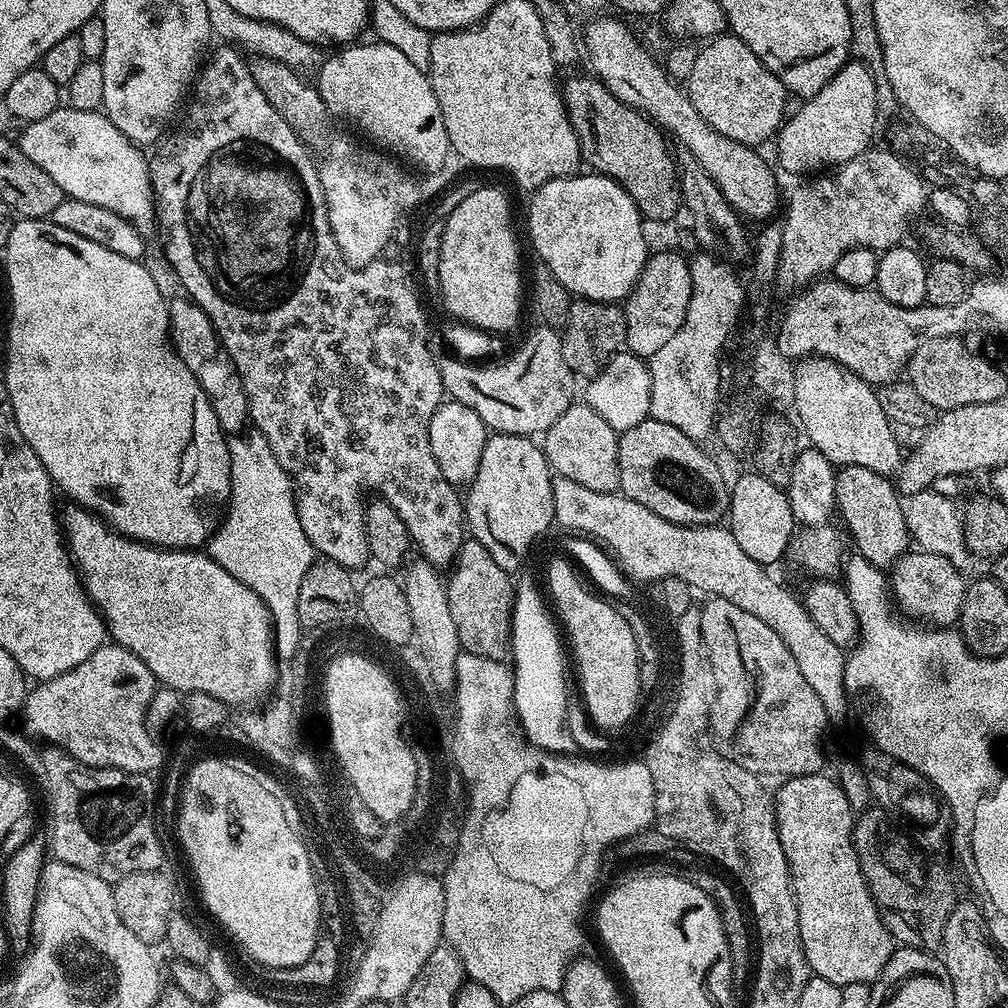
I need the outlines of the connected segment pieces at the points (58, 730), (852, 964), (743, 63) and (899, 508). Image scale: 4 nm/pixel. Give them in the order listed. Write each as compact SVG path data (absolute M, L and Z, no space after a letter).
M115 642L105 643L98 650L94 650L94 654L90 654L90 658L86 658L86 662L82 662L78 666L74 666L74 670L66 670L66 674L58 674L58 678L46 680L35 685L36 689L29 691L24 698L24 707L22 709L22 717L24 716L24 724L36 736L41 736L44 742L49 745L66 750L80 764L89 764L91 768L117 768L123 772L142 772L145 774L155 773L157 770L165 767L166 752L160 749L161 741L157 737L150 734L150 730L146 730L146 722L144 721L144 712L150 706L150 702L154 698L158 682L154 678L154 674L150 674L150 670L146 666L146 662L142 662L142 658L138 658L128 648L122 648Z
M817 774L815 776L789 776L781 783L784 785L780 788L780 796L778 792L774 800L776 805L776 828L780 831L782 850L788 859L788 869L792 872L792 893L796 895L798 926L802 934L802 946L804 947L804 953L808 959L809 969L811 969L815 975L826 978L826 982L834 982L838 985L849 984L850 982L872 984L880 979L886 962L892 957L894 951L892 932L884 924L884 918L880 915L880 905L874 895L873 889L868 883L868 879L864 876L865 865L863 863L860 864L860 856L856 853L858 844L854 839L854 812L852 816L852 808L854 808L853 801L849 800L843 787L841 787L837 781L835 784L830 777L824 775L825 774Z
M731 34L713 36L707 41L708 45L700 48L698 58L694 58L694 70L690 70L686 81L688 100L694 102L694 110L706 118L718 134L726 134L726 138L734 138L734 142L761 146L768 139L770 141L777 135L781 125L785 122L783 108L787 106L790 97L788 89L782 86L782 82L769 68L760 61L739 38Z
M876 472L874 478L866 478L862 486L858 486L856 498L856 508L850 510L842 521L850 522L846 532L848 536L852 535L852 540L856 543L855 551L878 569L884 570L895 565L910 548L910 537L904 517L905 505L897 485L889 477Z

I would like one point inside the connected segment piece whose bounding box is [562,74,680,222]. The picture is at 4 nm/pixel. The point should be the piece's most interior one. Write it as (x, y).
(617, 141)

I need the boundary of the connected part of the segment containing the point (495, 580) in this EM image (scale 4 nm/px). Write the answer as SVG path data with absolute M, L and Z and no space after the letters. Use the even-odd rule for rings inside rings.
M471 538L458 550L452 570L446 580L448 601L461 649L470 656L507 661L512 651L513 577L490 558L482 542Z

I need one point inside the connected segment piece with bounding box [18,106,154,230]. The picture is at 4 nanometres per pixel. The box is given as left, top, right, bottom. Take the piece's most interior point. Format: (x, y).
(84, 152)

